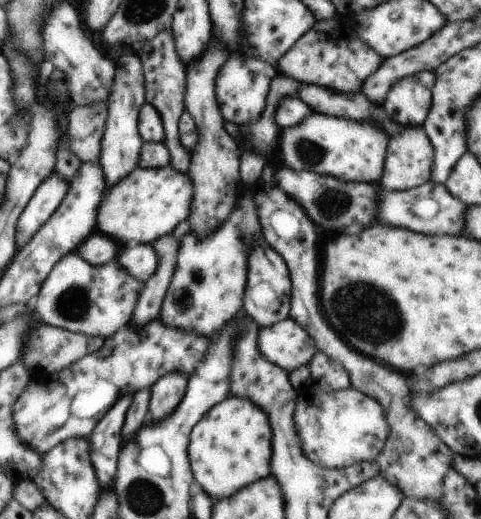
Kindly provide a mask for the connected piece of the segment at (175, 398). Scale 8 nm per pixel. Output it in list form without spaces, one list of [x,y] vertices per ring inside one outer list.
[[[167,374],[165,378],[161,378],[151,390],[151,404],[149,404],[151,420],[161,422],[163,418],[169,418],[171,412],[179,406],[185,388],[187,378],[183,378],[181,374]]]

